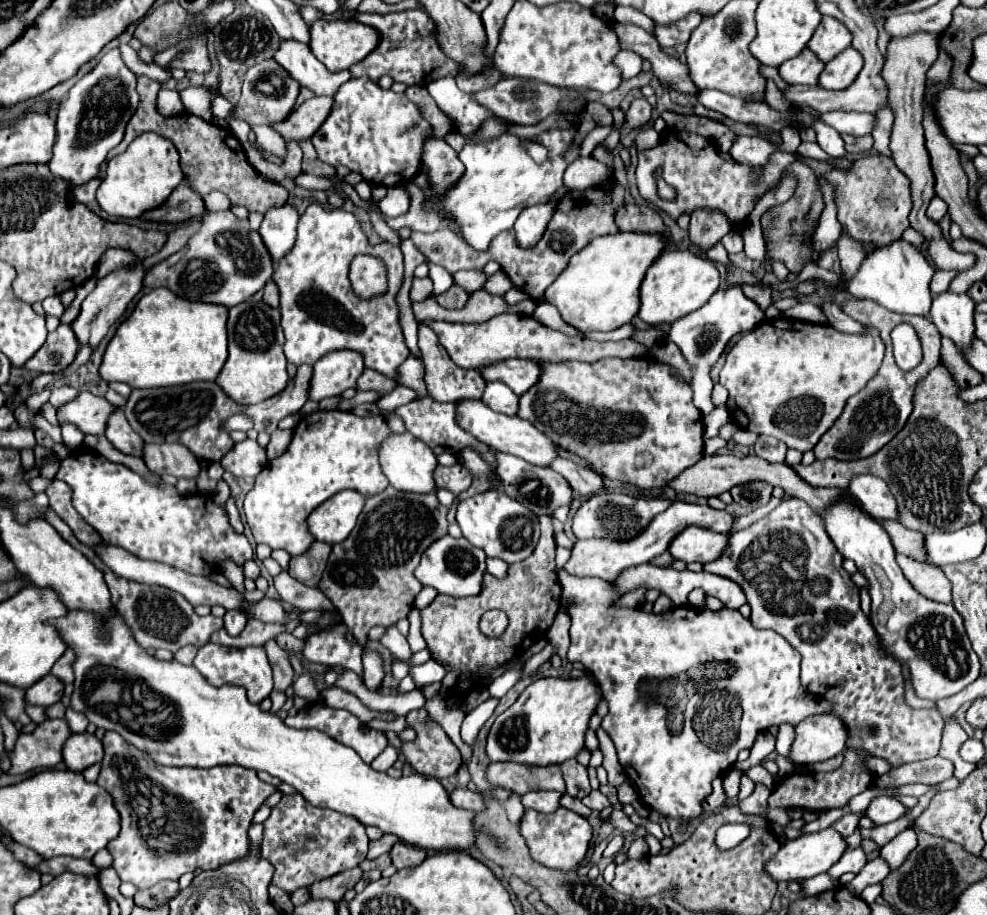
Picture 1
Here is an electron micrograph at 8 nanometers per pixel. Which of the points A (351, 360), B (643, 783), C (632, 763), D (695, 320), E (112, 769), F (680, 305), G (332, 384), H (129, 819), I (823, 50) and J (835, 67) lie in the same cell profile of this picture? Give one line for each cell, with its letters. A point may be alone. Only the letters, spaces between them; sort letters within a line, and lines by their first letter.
A G
B C
D
E H
F
I
J

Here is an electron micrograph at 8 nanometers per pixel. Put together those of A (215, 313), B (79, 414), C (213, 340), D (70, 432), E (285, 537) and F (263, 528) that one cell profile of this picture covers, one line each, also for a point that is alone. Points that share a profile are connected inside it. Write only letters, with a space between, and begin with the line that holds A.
A C
B
D
E F

